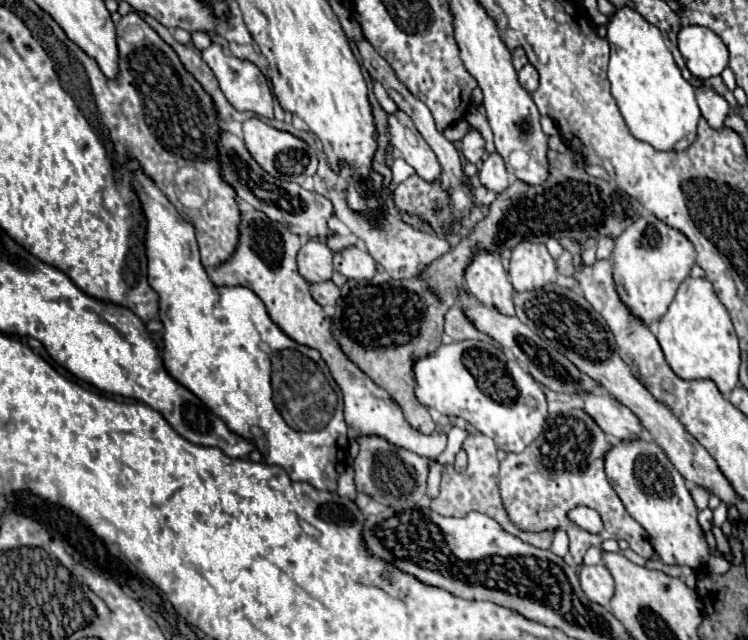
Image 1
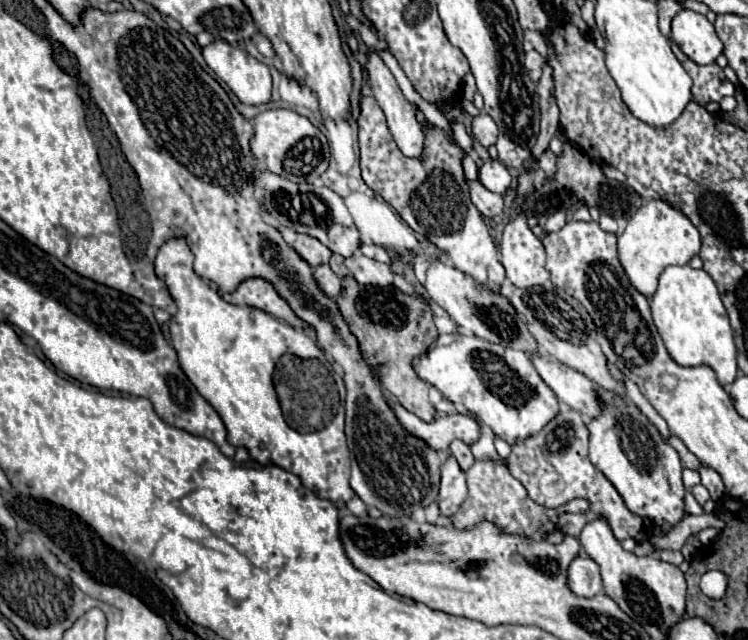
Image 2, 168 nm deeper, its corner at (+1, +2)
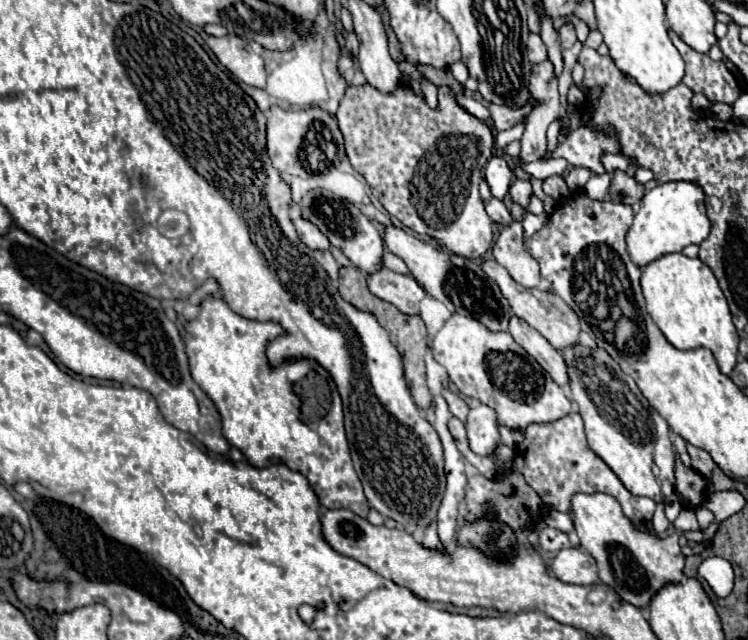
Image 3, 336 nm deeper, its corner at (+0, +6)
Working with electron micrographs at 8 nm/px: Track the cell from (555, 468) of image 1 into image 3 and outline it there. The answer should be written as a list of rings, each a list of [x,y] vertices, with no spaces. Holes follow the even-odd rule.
[[[570,413],[564,419],[552,423],[532,423],[526,427],[524,441],[516,447],[514,469],[524,475],[526,483],[540,495],[544,505],[552,505],[558,511],[570,511],[570,499],[574,493],[608,493],[622,505],[628,519],[636,525],[644,525],[652,519],[656,503],[648,497],[632,495],[616,473],[588,447],[584,435],[584,423],[578,413]]]

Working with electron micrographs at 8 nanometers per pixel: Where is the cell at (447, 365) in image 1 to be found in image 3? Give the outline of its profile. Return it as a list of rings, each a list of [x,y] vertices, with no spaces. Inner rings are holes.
[[[454,313],[434,337],[432,351],[434,359],[446,367],[446,373],[450,381],[458,387],[458,391],[468,397],[476,397],[484,405],[492,407],[498,413],[500,425],[506,425],[510,429],[524,429],[530,423],[548,423],[562,419],[572,411],[570,399],[566,397],[564,389],[506,331],[490,331],[478,319]]]

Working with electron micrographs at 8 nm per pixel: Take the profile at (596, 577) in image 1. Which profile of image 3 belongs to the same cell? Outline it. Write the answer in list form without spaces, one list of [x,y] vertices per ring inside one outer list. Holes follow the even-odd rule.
[[[578,547],[560,549],[552,561],[552,571],[564,583],[594,585],[598,581],[596,561]]]

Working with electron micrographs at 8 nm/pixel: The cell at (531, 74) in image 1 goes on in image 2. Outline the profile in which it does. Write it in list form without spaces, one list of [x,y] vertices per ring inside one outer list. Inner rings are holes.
[[[529,51],[529,53],[525,55],[525,69],[529,71],[529,77],[531,77],[533,83],[539,81],[543,65],[545,65],[545,59],[543,59],[537,51]]]

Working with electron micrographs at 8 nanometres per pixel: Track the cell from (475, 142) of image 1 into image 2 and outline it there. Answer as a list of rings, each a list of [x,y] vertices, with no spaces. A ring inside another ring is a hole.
[[[481,113],[479,117],[473,117],[473,121],[471,121],[471,137],[477,143],[481,143],[483,147],[495,145],[495,139],[497,139],[495,121],[487,113]]]

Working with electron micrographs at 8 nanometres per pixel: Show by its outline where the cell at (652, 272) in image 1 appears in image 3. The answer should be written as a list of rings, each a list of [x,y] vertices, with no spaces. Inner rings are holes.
[[[668,181],[652,187],[642,197],[640,209],[634,215],[634,223],[628,229],[626,243],[632,261],[638,267],[658,259],[666,253],[680,253],[686,245],[700,245],[710,233],[710,219],[706,215],[704,191],[694,181]]]

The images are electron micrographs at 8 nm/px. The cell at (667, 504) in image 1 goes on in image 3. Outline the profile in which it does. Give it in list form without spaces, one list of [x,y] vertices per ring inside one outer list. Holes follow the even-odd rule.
[[[576,343],[572,347],[564,347],[560,353],[568,367],[570,397],[578,403],[586,425],[588,445],[618,475],[630,493],[650,497],[654,501],[664,501],[660,479],[654,471],[654,443],[658,433],[656,423],[666,423],[660,419],[660,415],[654,413],[646,397],[636,387],[634,379],[626,375],[604,349],[596,347],[594,351],[588,351],[588,347]]]

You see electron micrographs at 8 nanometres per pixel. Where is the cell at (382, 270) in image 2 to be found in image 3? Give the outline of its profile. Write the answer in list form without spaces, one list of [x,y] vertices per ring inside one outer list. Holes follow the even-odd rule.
[[[390,269],[368,275],[368,287],[376,297],[396,305],[406,315],[418,315],[418,305],[426,297],[426,291],[416,283],[412,275],[400,275]]]

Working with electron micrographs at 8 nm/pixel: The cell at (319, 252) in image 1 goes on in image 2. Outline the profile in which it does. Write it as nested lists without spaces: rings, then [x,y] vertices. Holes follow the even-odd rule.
[[[297,235],[297,241],[293,245],[293,249],[301,255],[301,259],[305,259],[313,269],[319,267],[319,265],[325,265],[329,263],[329,257],[331,257],[331,251],[319,243],[315,237],[309,237],[309,235]]]

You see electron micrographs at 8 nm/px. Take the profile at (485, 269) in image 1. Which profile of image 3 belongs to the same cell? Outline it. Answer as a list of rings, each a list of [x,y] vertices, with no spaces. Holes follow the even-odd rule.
[[[368,83],[360,87],[350,85],[340,101],[336,119],[340,123],[340,131],[346,141],[346,155],[352,167],[362,173],[372,189],[372,195],[392,217],[416,233],[434,237],[456,255],[472,259],[484,257],[484,253],[492,247],[492,219],[488,219],[478,193],[478,185],[482,181],[478,159],[482,155],[484,139],[494,139],[494,135],[490,125],[458,105],[450,87],[438,87],[438,107],[432,109],[410,85],[400,83],[396,91],[390,93],[382,93]]]

